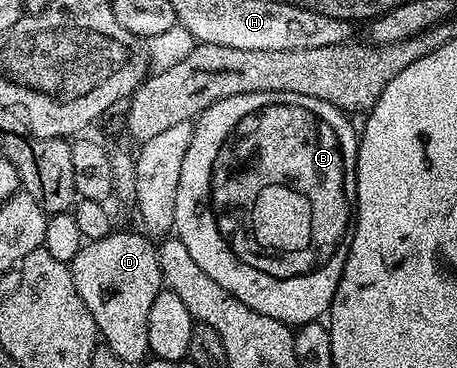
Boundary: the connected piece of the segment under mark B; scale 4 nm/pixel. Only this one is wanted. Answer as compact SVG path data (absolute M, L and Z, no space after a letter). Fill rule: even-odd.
M253 92L218 100L208 106L208 110L204 110L202 115L193 121L193 125L194 133L184 156L176 189L173 231L178 239L184 242L184 246L188 246L188 254L196 258L196 266L200 266L200 270L204 270L208 278L220 282L220 286L224 286L228 294L240 298L244 306L252 306L252 310L268 314L268 318L276 318L291 326L301 326L325 317L330 311L330 303L336 294L344 262L350 253L352 225L356 220L360 136L352 130L349 115L320 98L308 98L304 94Z

